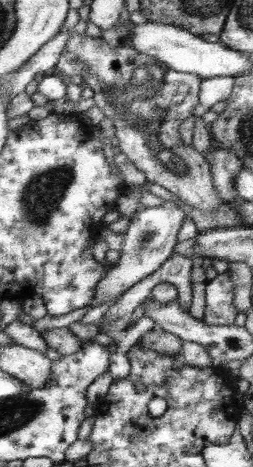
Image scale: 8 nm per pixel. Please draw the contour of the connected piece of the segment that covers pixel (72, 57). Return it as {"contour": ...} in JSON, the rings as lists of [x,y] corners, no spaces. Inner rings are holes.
{"contour":[[[68,33],[65,49],[61,52],[57,69],[72,79],[81,77],[87,81],[95,93],[95,106],[104,116],[115,122],[119,147],[127,159],[145,174],[147,182],[160,185],[184,203],[207,211],[218,209],[225,201],[217,195],[211,179],[211,171],[206,158],[190,145],[185,145],[179,135],[179,126],[200,109],[198,93],[202,79],[193,73],[181,73],[169,69],[167,65],[135,51],[131,46],[113,47],[102,36],[91,37],[84,33]]]}

